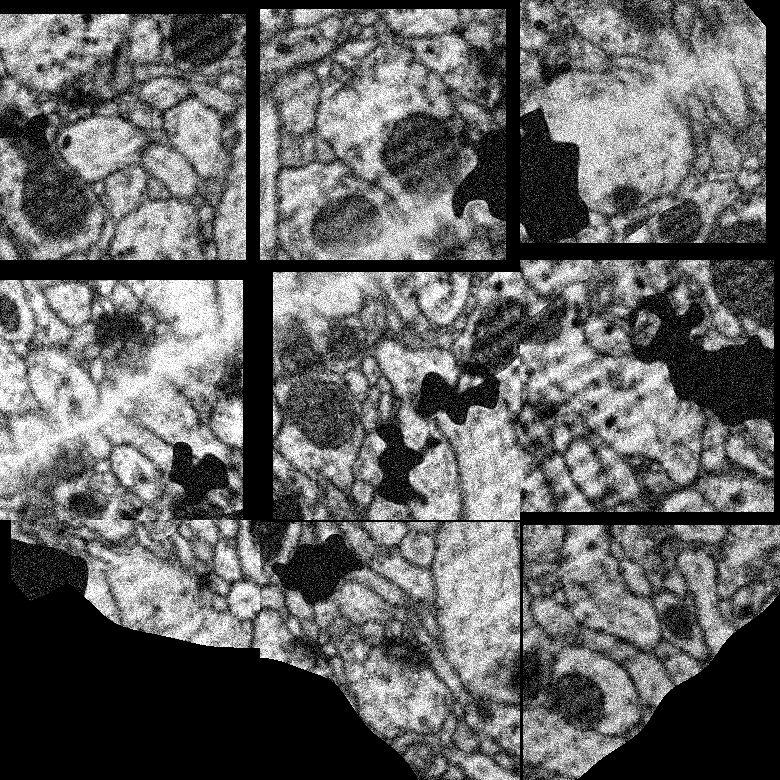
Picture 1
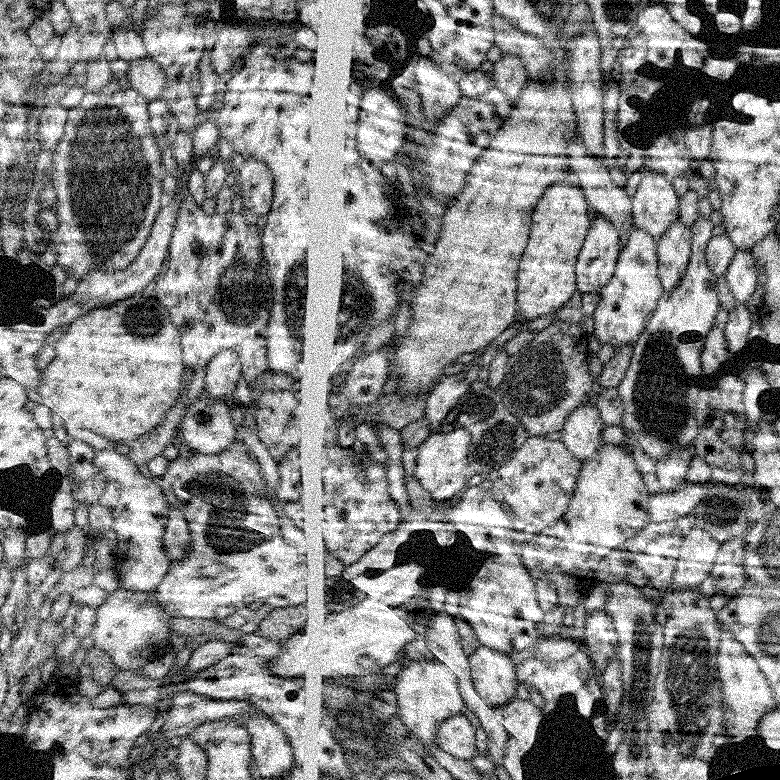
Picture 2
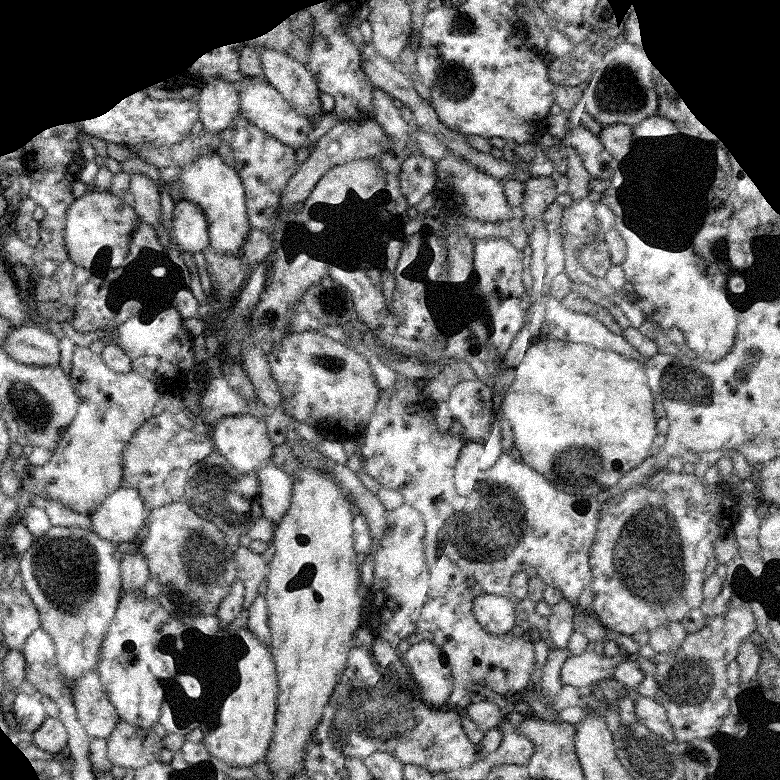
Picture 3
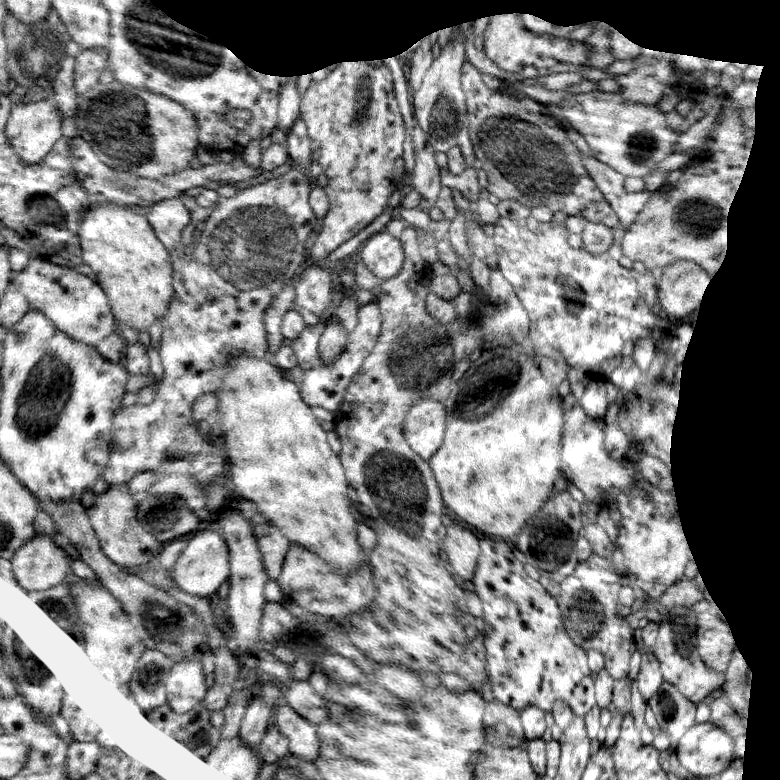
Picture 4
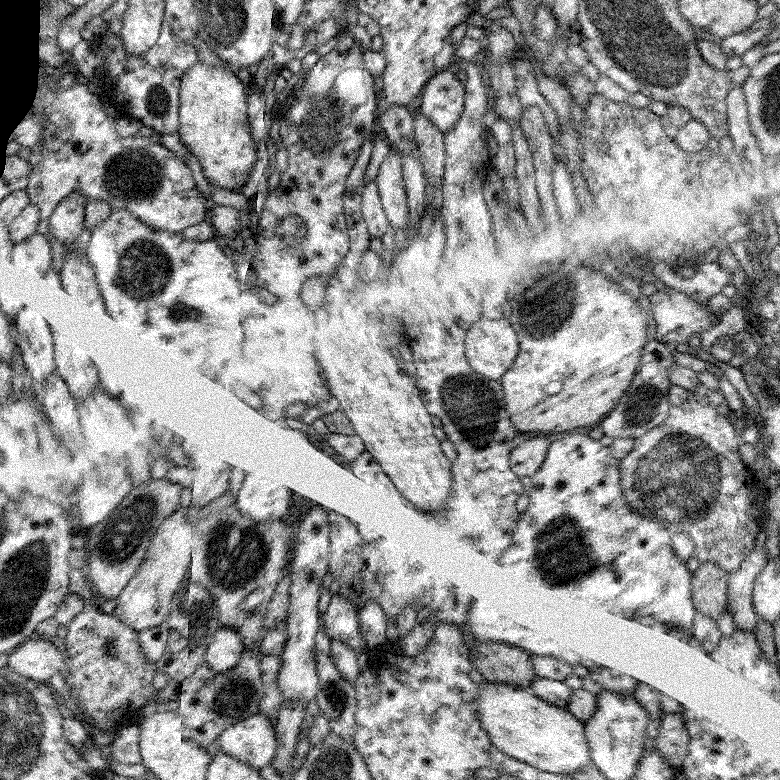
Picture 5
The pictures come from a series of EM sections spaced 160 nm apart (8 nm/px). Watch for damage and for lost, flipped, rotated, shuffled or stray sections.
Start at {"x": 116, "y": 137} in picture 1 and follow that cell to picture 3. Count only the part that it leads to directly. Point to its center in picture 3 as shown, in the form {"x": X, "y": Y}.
{"x": 97, "y": 227}

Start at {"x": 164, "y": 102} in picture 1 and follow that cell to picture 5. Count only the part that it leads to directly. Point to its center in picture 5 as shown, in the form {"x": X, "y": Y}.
{"x": 252, "y": 740}

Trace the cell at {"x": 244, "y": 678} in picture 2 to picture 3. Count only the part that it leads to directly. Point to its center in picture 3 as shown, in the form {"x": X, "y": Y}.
{"x": 259, "y": 103}

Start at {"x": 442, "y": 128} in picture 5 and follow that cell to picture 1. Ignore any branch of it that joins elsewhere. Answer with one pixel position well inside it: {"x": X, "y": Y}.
{"x": 602, "y": 336}

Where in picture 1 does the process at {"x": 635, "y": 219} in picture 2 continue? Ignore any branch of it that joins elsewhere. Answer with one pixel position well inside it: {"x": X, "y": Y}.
{"x": 359, "y": 603}

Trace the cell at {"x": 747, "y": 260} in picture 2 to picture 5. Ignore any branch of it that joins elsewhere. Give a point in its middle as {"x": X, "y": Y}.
{"x": 31, "y": 259}

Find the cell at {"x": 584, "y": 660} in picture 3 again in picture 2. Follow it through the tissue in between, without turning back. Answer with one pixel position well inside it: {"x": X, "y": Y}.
{"x": 147, "y": 75}

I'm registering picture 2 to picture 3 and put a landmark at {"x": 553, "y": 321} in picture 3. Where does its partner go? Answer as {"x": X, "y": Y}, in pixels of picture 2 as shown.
{"x": 134, "y": 477}

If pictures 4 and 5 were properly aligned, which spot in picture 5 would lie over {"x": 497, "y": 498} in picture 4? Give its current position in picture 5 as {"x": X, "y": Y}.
{"x": 587, "y": 387}

